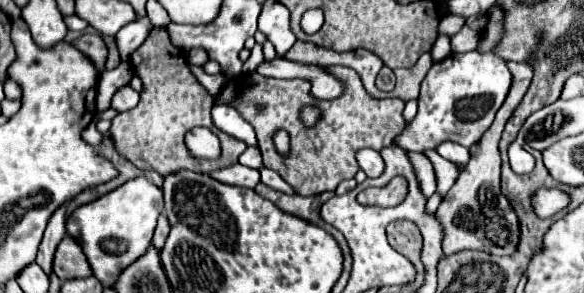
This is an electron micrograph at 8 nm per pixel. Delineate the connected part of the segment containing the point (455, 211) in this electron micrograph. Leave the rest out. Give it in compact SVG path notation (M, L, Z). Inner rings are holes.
M507 61L507 67L513 75L511 91L509 91L503 107L499 109L495 123L485 131L483 139L471 147L469 163L463 167L459 179L449 189L449 193L445 195L445 199L441 201L441 205L437 209L437 217L445 227L445 239L443 239L443 253L445 255L451 255L451 253L457 253L463 249L477 249L477 251L485 251L491 255L513 255L517 251L517 245L519 245L517 213L499 189L499 177L501 177L499 139L501 139L501 133L503 133L507 119L511 117L515 107L521 103L527 87L531 83L533 69L527 63L513 63L513 61ZM493 217L497 223L497 241L493 241L485 229L493 221Z

